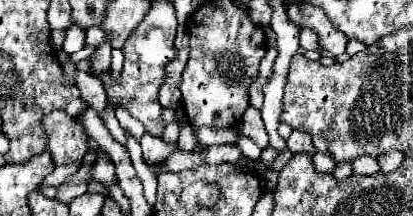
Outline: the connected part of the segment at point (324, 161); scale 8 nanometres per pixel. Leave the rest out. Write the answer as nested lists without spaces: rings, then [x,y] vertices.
[[[315,153],[313,155],[313,161],[315,161],[315,169],[319,169],[321,173],[325,173],[325,171],[331,171],[333,173],[333,169],[335,169],[335,161],[333,161],[331,155]]]

